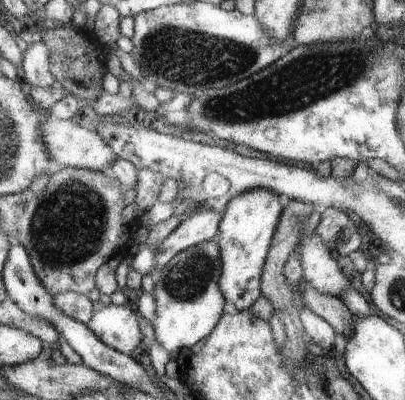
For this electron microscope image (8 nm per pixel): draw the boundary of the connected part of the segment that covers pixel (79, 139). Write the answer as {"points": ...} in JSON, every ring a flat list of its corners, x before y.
{"points":[[46,114,42,121,43,143,47,146,47,153,51,155,51,165,64,168,83,168,105,173,118,158,115,151,97,131,90,131,80,127,77,119,58,120]]}

